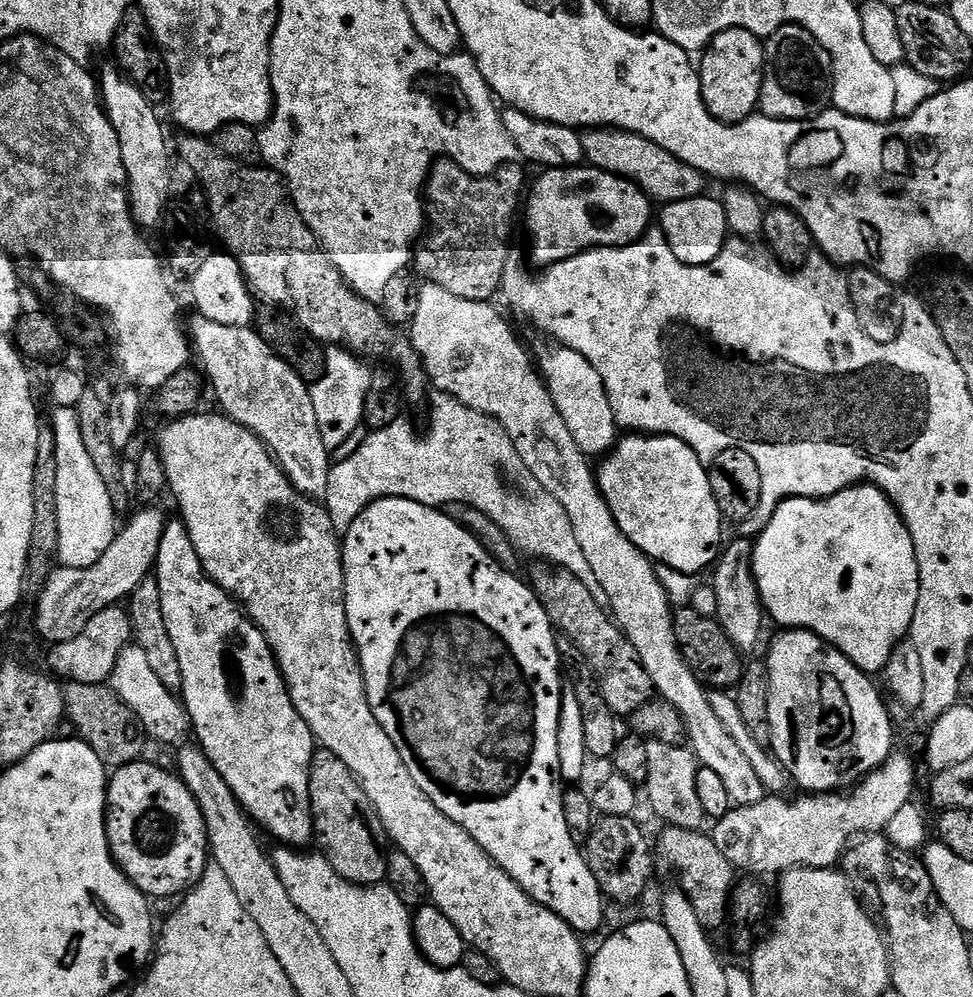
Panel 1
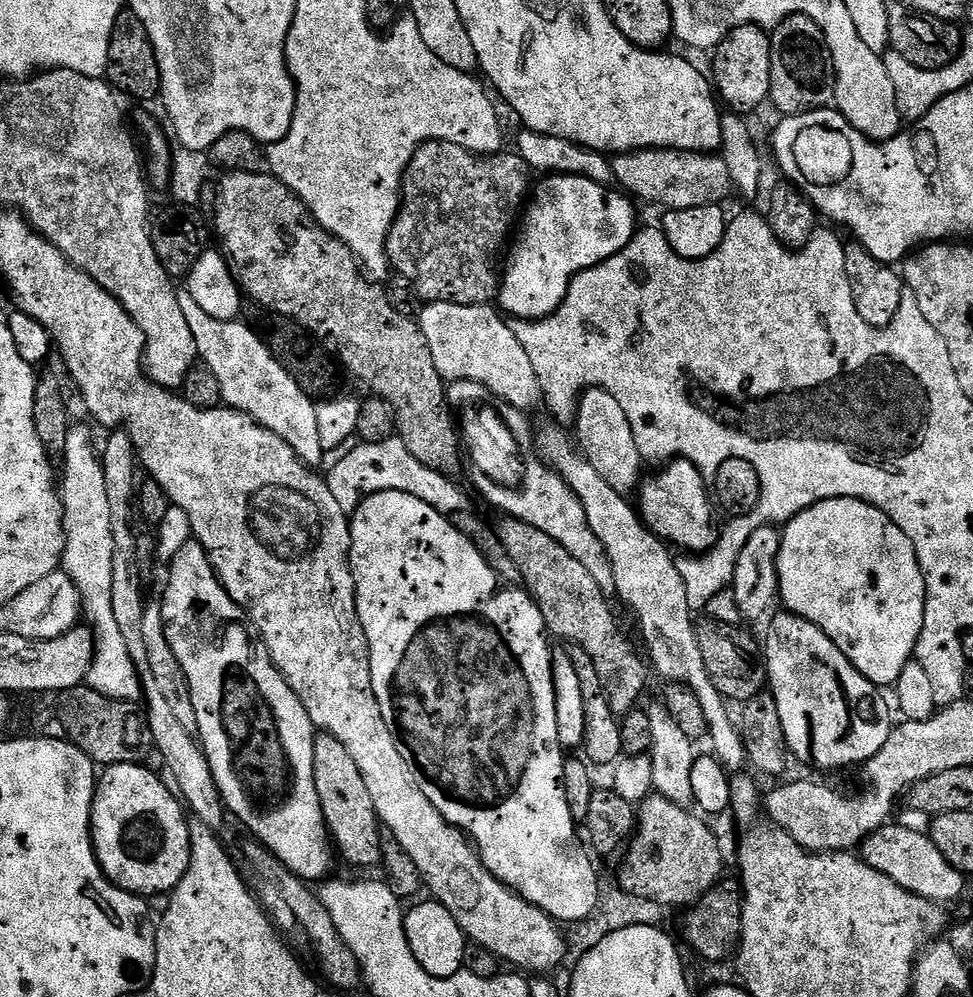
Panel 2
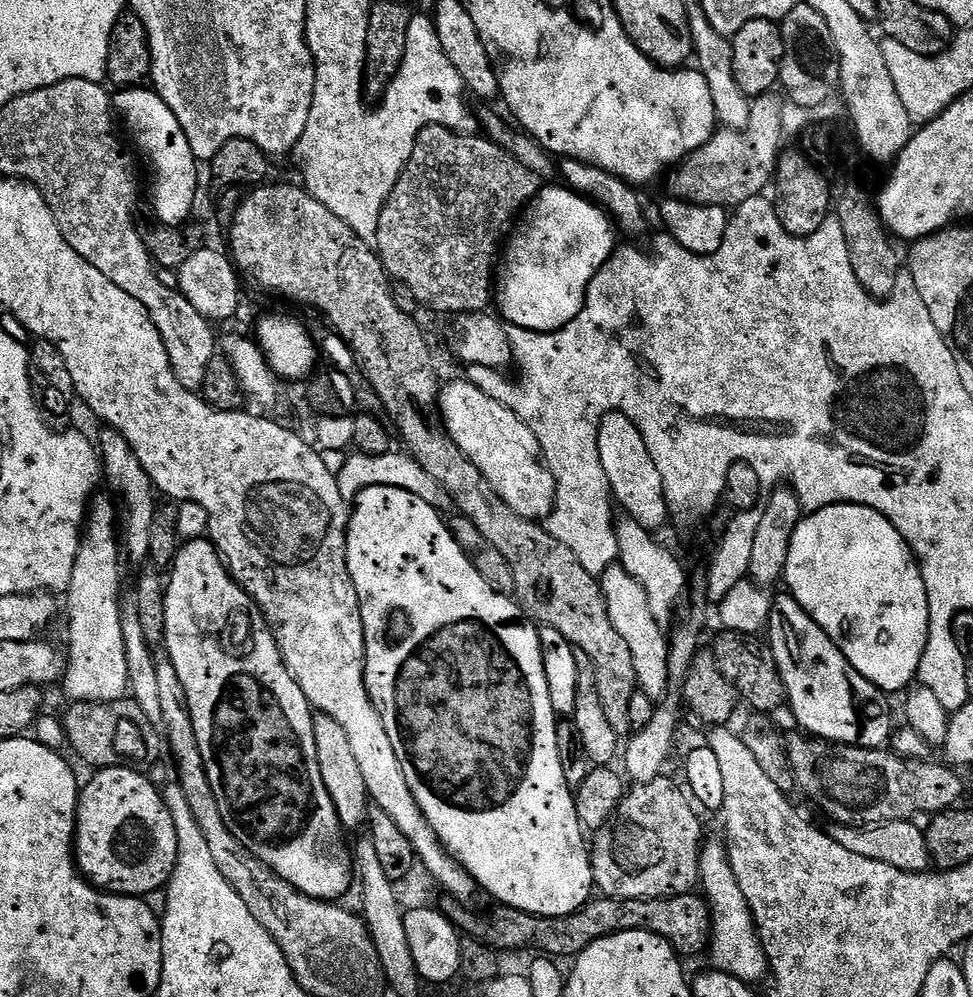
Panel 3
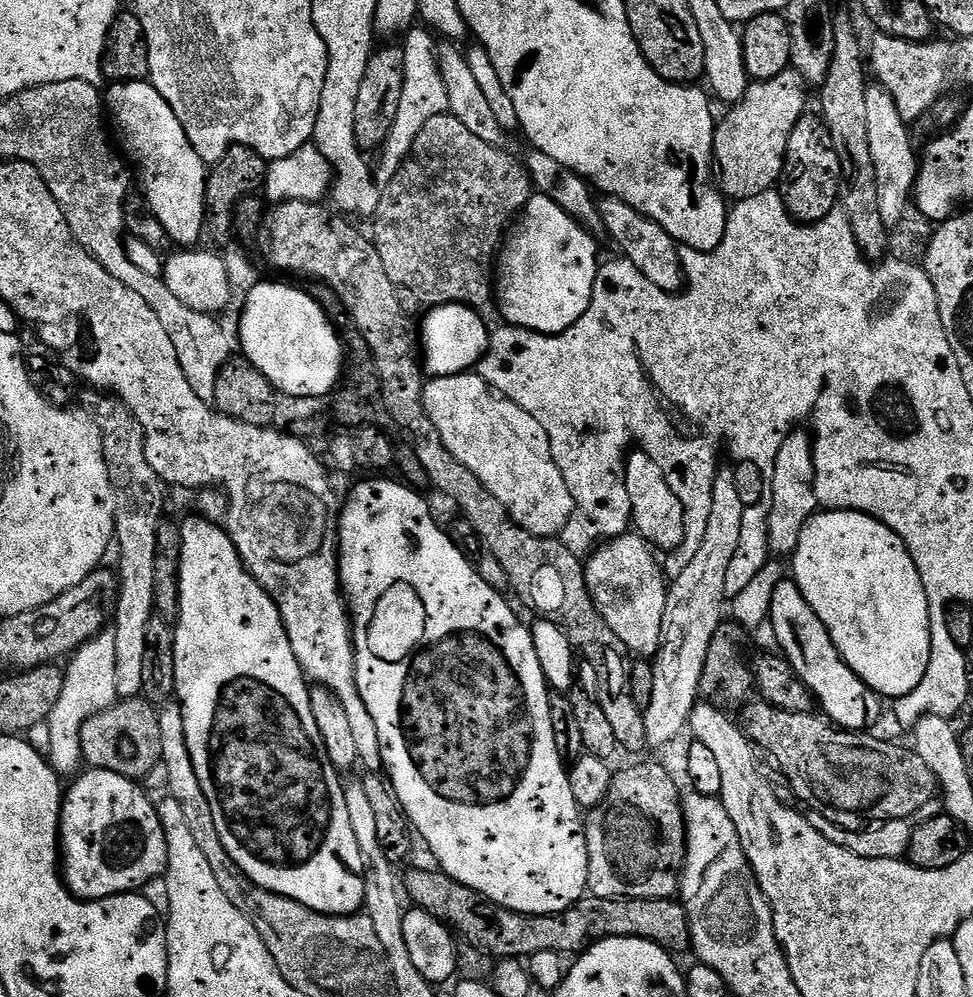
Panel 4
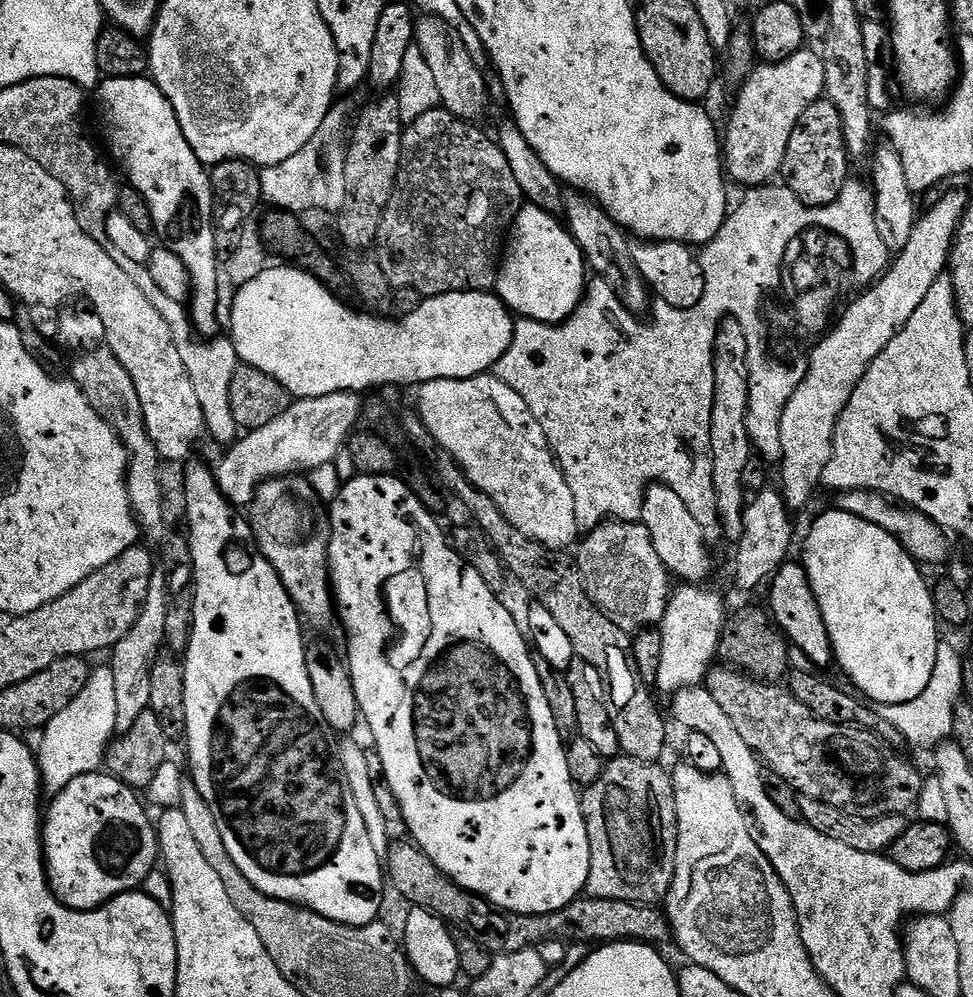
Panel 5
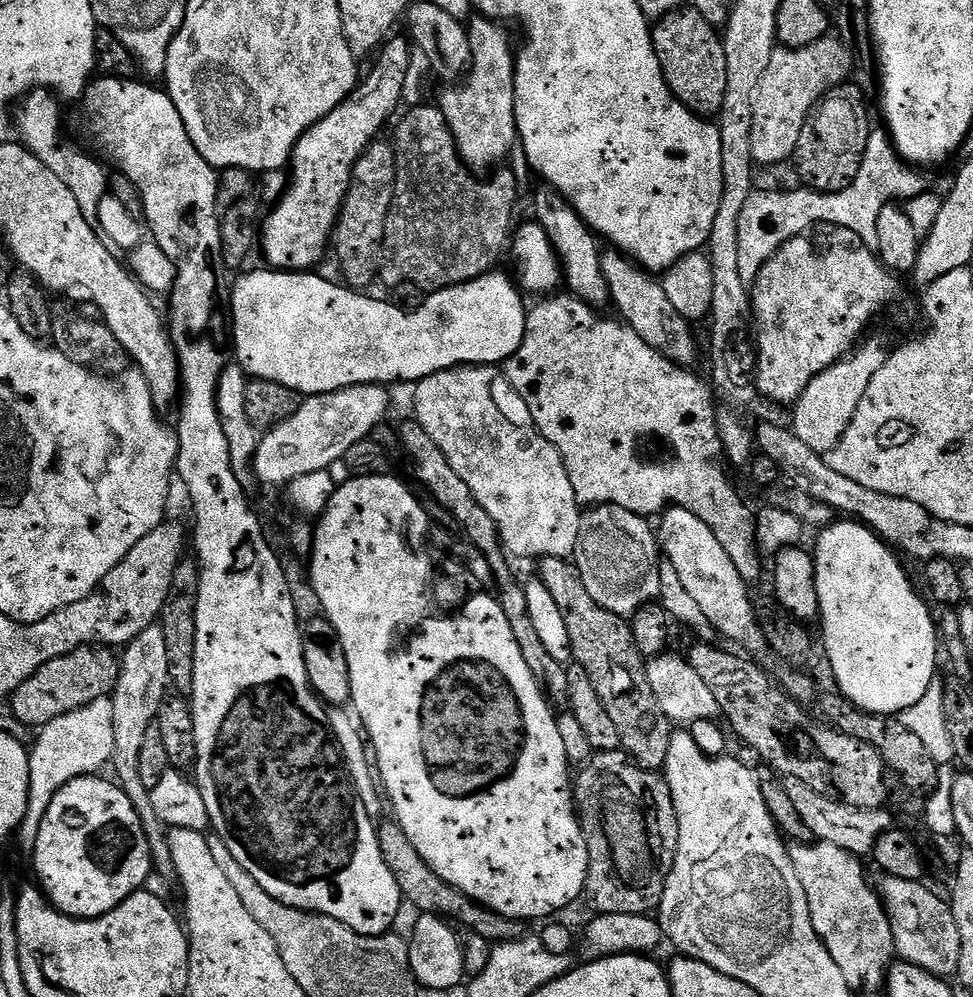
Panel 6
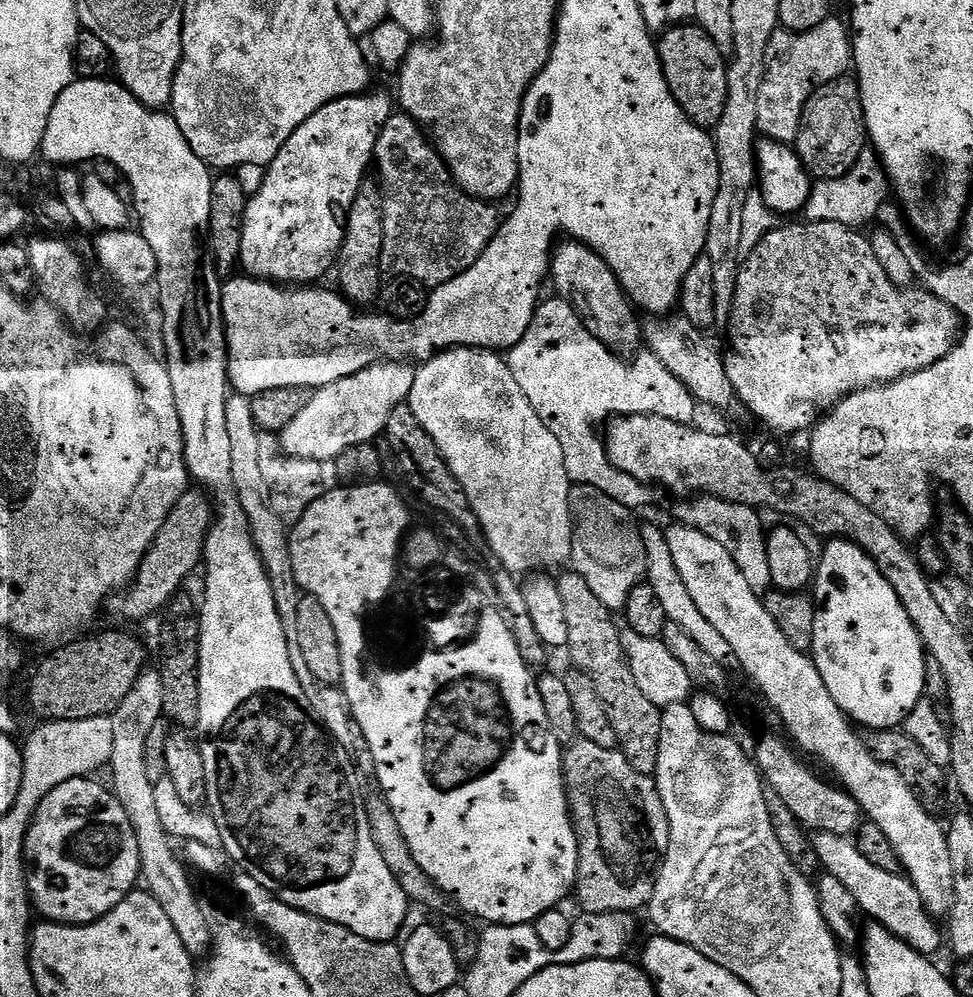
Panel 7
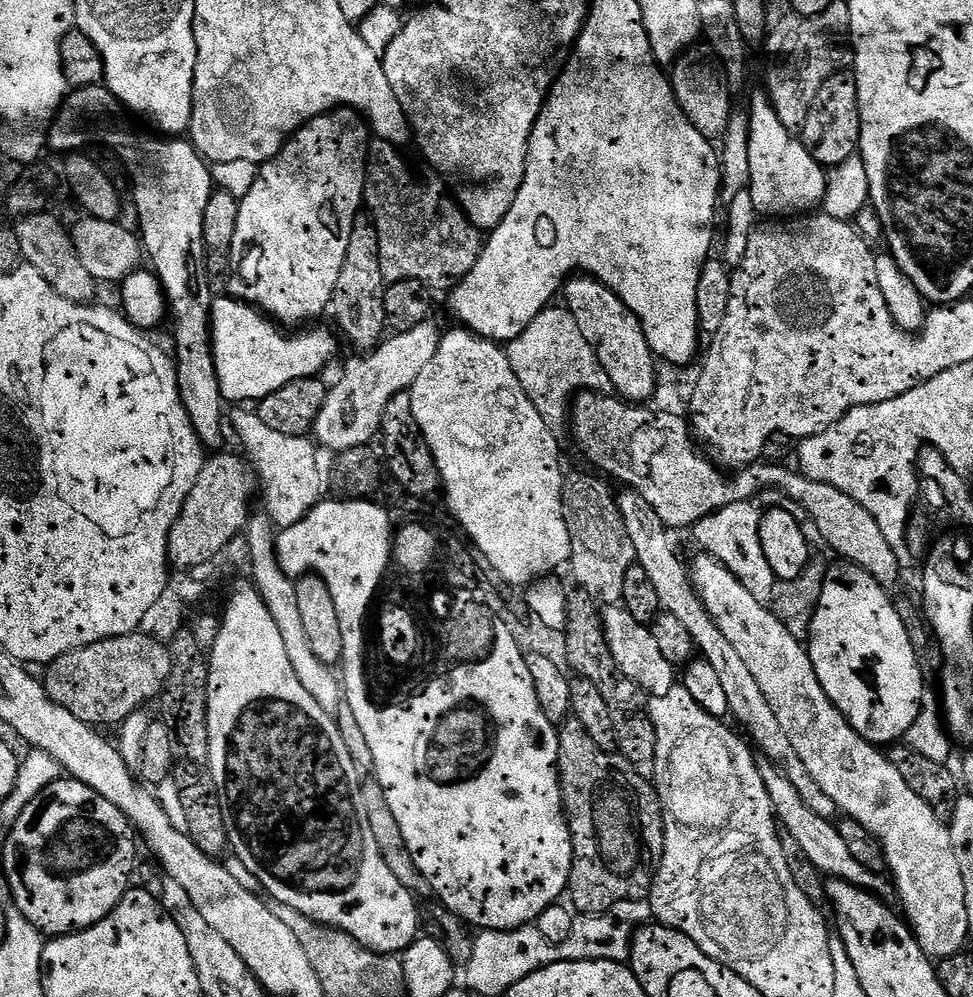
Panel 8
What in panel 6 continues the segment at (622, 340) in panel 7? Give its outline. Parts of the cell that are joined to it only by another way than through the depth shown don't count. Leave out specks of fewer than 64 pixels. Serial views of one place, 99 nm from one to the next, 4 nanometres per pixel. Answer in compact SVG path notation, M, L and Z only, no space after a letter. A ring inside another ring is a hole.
M540 186L537 190L536 197L532 200L532 208L536 211L535 223L540 224L542 230L546 230L552 249L560 260L562 280L566 288L568 284L567 291L586 304L601 306L600 304L605 303L607 305L610 297L608 283L602 274L602 262L600 261L602 246L599 246L600 242L589 228L588 223L569 206L562 198L562 194L558 194L558 190L547 186Z

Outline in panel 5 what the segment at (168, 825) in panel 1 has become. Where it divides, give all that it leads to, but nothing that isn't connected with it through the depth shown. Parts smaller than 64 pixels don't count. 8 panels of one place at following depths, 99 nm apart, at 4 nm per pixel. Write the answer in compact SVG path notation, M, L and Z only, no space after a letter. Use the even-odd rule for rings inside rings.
M103 771L91 772L82 778L74 778L74 782L70 782L70 786L66 786L66 790L62 790L57 796L51 797L50 803L47 805L46 815L42 820L42 839L44 842L44 863L48 873L48 887L58 900L61 900L67 908L74 909L75 912L90 912L94 908L101 908L108 901L113 900L115 896L120 896L123 892L131 892L139 889L140 884L152 872L152 867L157 867L158 857L160 856L160 843L156 841L156 826L153 817L148 817L148 812L144 809L144 804L139 800L137 789L127 788L122 781L116 779L111 774L105 774Z

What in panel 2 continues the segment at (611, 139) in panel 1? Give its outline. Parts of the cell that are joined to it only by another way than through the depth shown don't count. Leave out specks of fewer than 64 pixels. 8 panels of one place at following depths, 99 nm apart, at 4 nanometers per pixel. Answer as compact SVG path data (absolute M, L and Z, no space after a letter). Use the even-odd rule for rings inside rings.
M641 148L638 152L622 152L613 155L610 161L616 175L615 183L625 193L631 194L637 201L645 200L648 204L657 204L658 207L664 208L663 210L668 212L716 206L724 202L720 200L726 199L728 192L733 191L732 179L728 173L726 162L716 154L679 152L673 148Z

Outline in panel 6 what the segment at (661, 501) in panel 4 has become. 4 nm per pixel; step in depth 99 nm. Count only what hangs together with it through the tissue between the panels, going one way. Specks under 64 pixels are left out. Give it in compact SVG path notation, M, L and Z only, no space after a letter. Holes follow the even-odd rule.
M679 506L665 508L659 520L658 543L662 549L663 559L668 560L670 566L674 566L674 570L678 573L678 579L686 585L686 590L694 597L694 602L698 602L702 614L706 614L706 618L710 618L712 627L721 637L725 636L726 639L741 644L745 648L741 648L745 653L756 654L752 652L765 651L764 628L758 619L754 600L752 604L751 598L748 597L748 588L744 585L745 573L741 572L739 563L724 549L722 542L718 542L714 530L710 530L710 526L706 526L706 522L702 522L702 518L698 518L698 514L690 514L690 510Z

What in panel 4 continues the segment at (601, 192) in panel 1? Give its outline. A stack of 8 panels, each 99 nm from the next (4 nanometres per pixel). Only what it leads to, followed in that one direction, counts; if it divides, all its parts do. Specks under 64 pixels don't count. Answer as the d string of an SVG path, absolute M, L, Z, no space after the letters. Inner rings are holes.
M534 194L516 217L502 240L494 268L494 304L500 307L505 325L559 336L586 310L598 271L597 237L580 224L558 202Z

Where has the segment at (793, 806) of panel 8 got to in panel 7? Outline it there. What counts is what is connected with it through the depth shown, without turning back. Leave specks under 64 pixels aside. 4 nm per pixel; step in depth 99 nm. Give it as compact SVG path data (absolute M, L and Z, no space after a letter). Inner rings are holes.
M817 832L811 837L814 850L820 859L820 867L827 875L838 878L850 894L854 894L857 907L861 913L869 917L869 921L880 924L890 934L894 934L906 946L918 950L922 955L932 958L939 950L940 943L946 940L945 933L938 925L937 917L931 916L922 902L922 894L912 885L907 875L890 870L881 870L879 866L873 866L867 858L861 854L855 839L838 834L826 834Z

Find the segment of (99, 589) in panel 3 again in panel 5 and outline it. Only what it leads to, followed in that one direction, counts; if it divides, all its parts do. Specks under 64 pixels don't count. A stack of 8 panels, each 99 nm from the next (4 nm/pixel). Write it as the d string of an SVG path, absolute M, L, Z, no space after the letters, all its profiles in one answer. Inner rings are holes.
M93 667L88 681L82 686L82 694L62 710L42 730L44 736L38 748L40 782L49 797L57 796L74 778L82 778L91 772L101 771L109 744L117 735L118 706L114 691L114 674L111 667Z

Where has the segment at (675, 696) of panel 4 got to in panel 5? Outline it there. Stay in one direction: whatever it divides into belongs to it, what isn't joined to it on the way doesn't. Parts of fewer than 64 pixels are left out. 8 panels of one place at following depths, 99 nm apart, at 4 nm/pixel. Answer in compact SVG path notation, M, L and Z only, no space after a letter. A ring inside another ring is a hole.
M727 319L720 323L714 338L714 410L710 426L710 450L712 451L712 481L716 495L716 515L719 527L724 527L732 542L739 541L744 529L746 489L742 474L746 462L754 458L754 447L747 432L748 399L748 335L737 320ZM685 583L683 586L680 586L680 589L673 591L668 598L668 605L666 606L666 614L658 625L658 630L662 634L662 663L658 666L658 678L656 679L654 688L657 693L668 692L667 694L675 694L681 692L683 688L694 688L705 683L706 677L708 675L709 668L713 667L714 661L717 659L719 650L720 650L720 635L724 629L724 622L726 619L726 611L724 612L724 600L715 592L712 588L704 588L708 586L701 586L700 584L689 584Z

